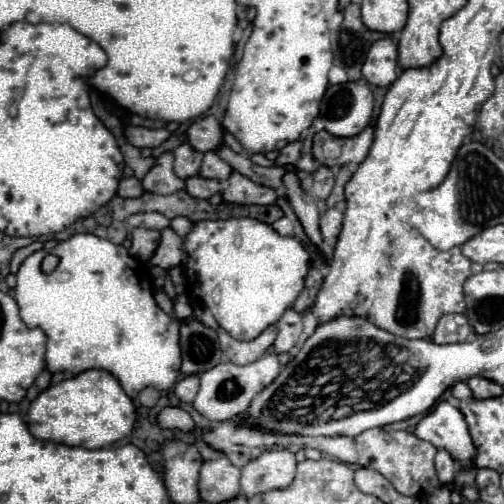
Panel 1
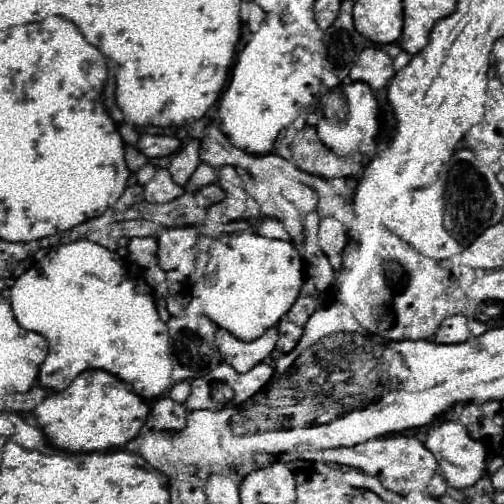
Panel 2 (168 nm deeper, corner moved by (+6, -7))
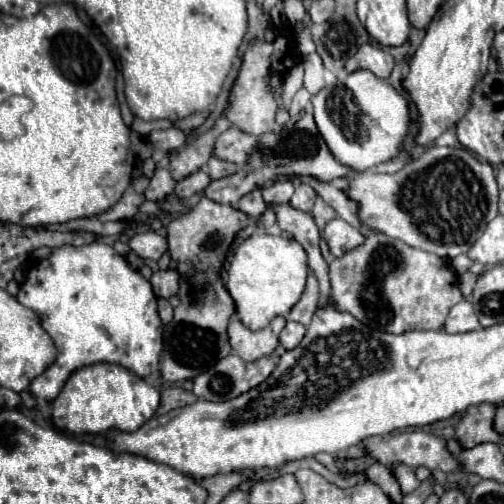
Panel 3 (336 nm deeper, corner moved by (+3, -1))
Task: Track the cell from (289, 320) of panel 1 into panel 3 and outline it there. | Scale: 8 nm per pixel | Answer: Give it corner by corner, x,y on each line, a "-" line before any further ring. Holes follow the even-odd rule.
287,321
285,329
279,335
279,341
281,341
281,345
285,349
295,349
295,345
299,345
299,341
303,339
303,335
305,335
305,327
301,323

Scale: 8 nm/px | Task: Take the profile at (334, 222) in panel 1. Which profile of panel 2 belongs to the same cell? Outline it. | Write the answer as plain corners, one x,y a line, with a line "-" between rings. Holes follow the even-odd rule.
322,217
318,231
318,245
326,255
340,253
346,245
346,227
334,217

